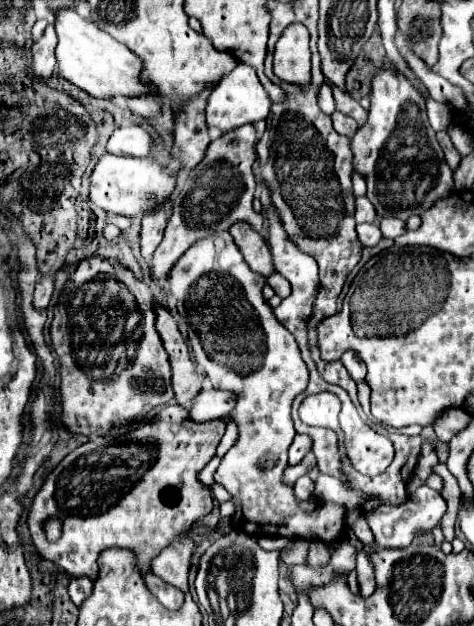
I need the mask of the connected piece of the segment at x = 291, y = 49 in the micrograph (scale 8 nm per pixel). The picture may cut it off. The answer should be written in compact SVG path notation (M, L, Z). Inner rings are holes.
M295 23L283 31L275 45L273 71L279 79L307 85L311 77L311 51L309 33L301 23Z

